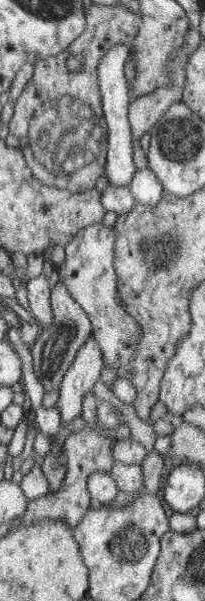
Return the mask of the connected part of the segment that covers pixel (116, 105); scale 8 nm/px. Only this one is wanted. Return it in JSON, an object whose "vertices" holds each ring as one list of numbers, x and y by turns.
{"vertices":[[125,44,113,45,105,55,99,59,97,76,99,90,103,102,103,116,105,116,106,133,106,171,109,183,116,186,129,186,132,177,136,174,136,166,133,163,134,148,132,145,131,124,128,118,129,95,127,79,125,78,125,62,131,48]]}

